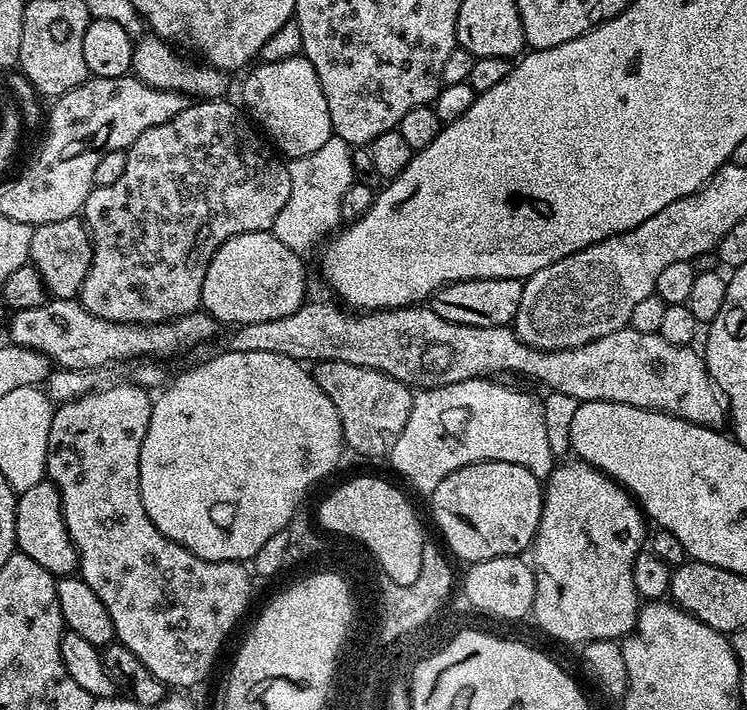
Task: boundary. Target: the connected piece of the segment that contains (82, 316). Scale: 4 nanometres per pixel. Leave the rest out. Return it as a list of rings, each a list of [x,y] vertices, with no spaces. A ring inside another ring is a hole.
[[[49,298],[42,306],[30,310],[16,310],[11,313],[7,339],[13,344],[41,352],[53,365],[69,368],[75,372],[101,370],[107,364],[120,364],[123,360],[140,362],[151,358],[165,362],[171,356],[180,356],[216,336],[218,321],[208,312],[197,310],[167,320],[161,324],[122,324],[110,322],[90,314],[80,305],[79,299],[58,300]]]

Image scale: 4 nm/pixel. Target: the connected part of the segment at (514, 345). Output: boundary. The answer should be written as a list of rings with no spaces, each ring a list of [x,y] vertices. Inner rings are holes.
[[[305,302],[294,314],[286,314],[286,318],[233,327],[227,351],[282,354],[301,362],[350,362],[350,366],[378,370],[413,390],[492,378],[495,372],[517,372],[520,376],[533,376],[538,383],[569,396],[572,402],[618,402],[665,412],[717,430],[725,427],[729,415],[728,405],[710,378],[703,355],[695,347],[666,342],[659,332],[642,334],[642,330],[629,326],[582,346],[539,352],[526,346],[511,327],[455,324],[439,316],[431,306],[365,312],[336,304]]]

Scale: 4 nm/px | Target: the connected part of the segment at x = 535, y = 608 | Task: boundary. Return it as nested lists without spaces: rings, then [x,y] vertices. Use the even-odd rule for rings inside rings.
[[[573,459],[573,464],[557,463],[553,467],[551,476],[547,477],[546,487],[544,488],[544,505],[542,506],[542,518],[538,522],[538,530],[536,538],[532,542],[530,549],[530,563],[536,574],[536,593],[534,594],[534,602],[532,603],[531,615],[536,616],[536,620],[540,623],[540,628],[548,636],[553,636],[556,640],[561,640],[564,644],[577,644],[583,646],[589,640],[615,640],[628,635],[636,626],[636,619],[642,607],[640,595],[634,590],[634,578],[632,571],[634,570],[634,558],[641,552],[646,544],[646,532],[644,536],[644,524],[646,525],[646,517],[640,510],[640,505],[632,499],[632,495],[628,493],[627,488],[623,484],[619,484],[617,480],[609,478],[605,472],[599,472],[594,466],[585,464],[583,460]]]

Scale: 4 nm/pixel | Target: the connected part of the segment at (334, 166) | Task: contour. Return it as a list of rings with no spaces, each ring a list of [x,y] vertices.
[[[333,134],[315,152],[287,161],[290,198],[286,198],[286,206],[278,210],[278,218],[274,218],[270,229],[282,246],[307,254],[315,244],[323,245],[341,227],[342,198],[356,179],[352,159],[353,149]]]

